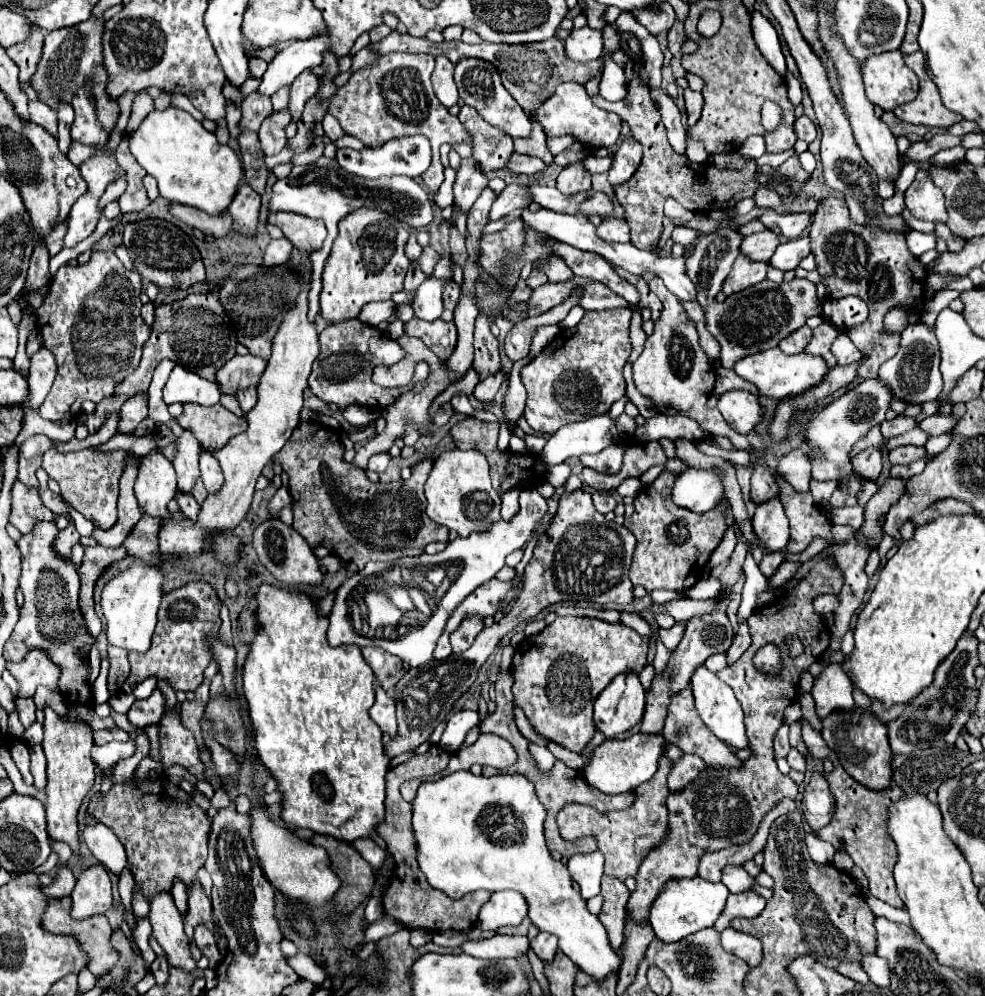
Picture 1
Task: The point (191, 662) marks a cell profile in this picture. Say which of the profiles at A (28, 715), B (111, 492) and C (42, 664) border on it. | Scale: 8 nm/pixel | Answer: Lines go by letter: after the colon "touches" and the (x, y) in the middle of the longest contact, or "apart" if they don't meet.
A: apart
B: apart
C: apart

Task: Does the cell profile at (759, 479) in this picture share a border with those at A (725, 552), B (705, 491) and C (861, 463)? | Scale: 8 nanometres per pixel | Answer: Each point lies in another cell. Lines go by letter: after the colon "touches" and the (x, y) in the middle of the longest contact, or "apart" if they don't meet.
A: apart
B: apart
C: apart

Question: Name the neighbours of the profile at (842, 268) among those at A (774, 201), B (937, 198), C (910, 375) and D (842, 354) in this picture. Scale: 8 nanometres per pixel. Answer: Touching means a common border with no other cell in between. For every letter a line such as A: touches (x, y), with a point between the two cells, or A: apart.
A: apart
B: apart
C: touches (891, 356)
D: touches (854, 345)

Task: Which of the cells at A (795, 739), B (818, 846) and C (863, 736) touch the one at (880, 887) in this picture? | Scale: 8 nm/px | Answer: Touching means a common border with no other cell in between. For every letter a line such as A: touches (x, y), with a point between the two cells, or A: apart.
A: touches (802, 738)
B: touches (825, 841)
C: touches (848, 772)

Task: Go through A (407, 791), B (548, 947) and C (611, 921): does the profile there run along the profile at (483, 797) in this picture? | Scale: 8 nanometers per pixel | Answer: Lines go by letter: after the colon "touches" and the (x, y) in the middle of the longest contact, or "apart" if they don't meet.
A: touches (416, 792)
B: touches (552, 934)
C: touches (607, 934)

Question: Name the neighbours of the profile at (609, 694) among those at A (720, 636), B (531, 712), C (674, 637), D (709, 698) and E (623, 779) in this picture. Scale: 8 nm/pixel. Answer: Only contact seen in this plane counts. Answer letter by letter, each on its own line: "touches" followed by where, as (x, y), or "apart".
A: touches (644, 707)
B: touches (603, 690)
C: apart
D: apart
E: touches (612, 739)

